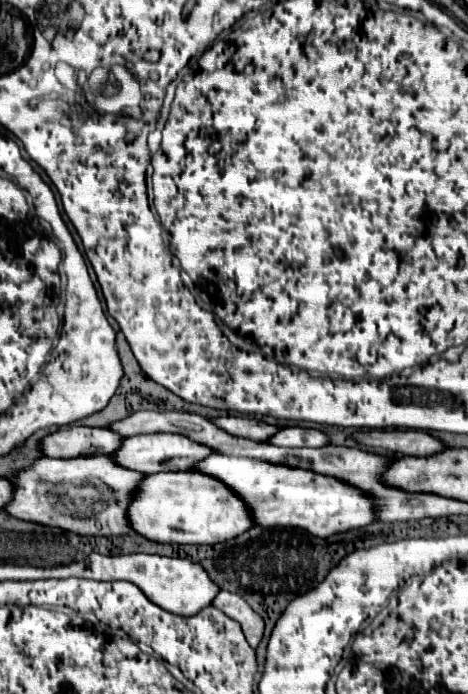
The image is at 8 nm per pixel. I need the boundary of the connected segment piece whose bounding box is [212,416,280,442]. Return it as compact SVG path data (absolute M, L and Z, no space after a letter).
M222 416L222 418L214 418L212 422L216 426L220 424L220 428L224 428L226 432L232 432L234 436L254 438L254 440L262 440L262 442L280 430L280 426L266 424L266 422L254 420L254 418L238 418L238 416Z

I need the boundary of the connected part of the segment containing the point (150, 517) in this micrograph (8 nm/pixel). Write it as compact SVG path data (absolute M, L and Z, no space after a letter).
M160 472L140 484L128 510L132 528L148 540L162 544L220 544L254 528L240 496L234 496L222 480L204 472Z

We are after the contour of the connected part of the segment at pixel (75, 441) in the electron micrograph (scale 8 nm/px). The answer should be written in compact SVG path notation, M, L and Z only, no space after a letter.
M70 426L62 428L42 440L42 450L50 458L74 458L74 456L94 456L110 454L118 450L124 436L110 428L92 426Z

